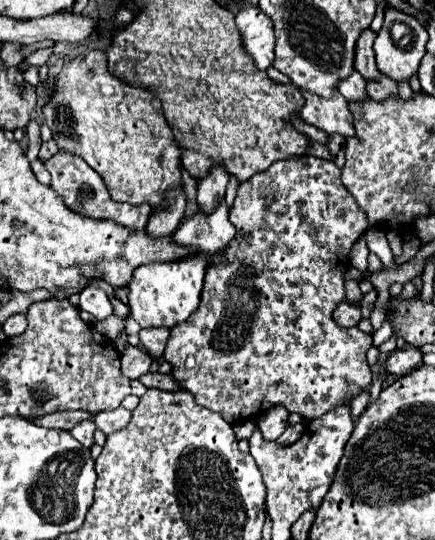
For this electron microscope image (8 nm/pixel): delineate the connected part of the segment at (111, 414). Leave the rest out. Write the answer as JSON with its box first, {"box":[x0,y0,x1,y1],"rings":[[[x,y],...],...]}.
{"box":[94,408,130,436],"rings":[[[116,408],[116,410],[104,410],[100,414],[94,416],[94,424],[98,430],[102,430],[106,436],[112,432],[118,432],[122,428],[126,428],[130,422],[130,412],[126,408]]]}

